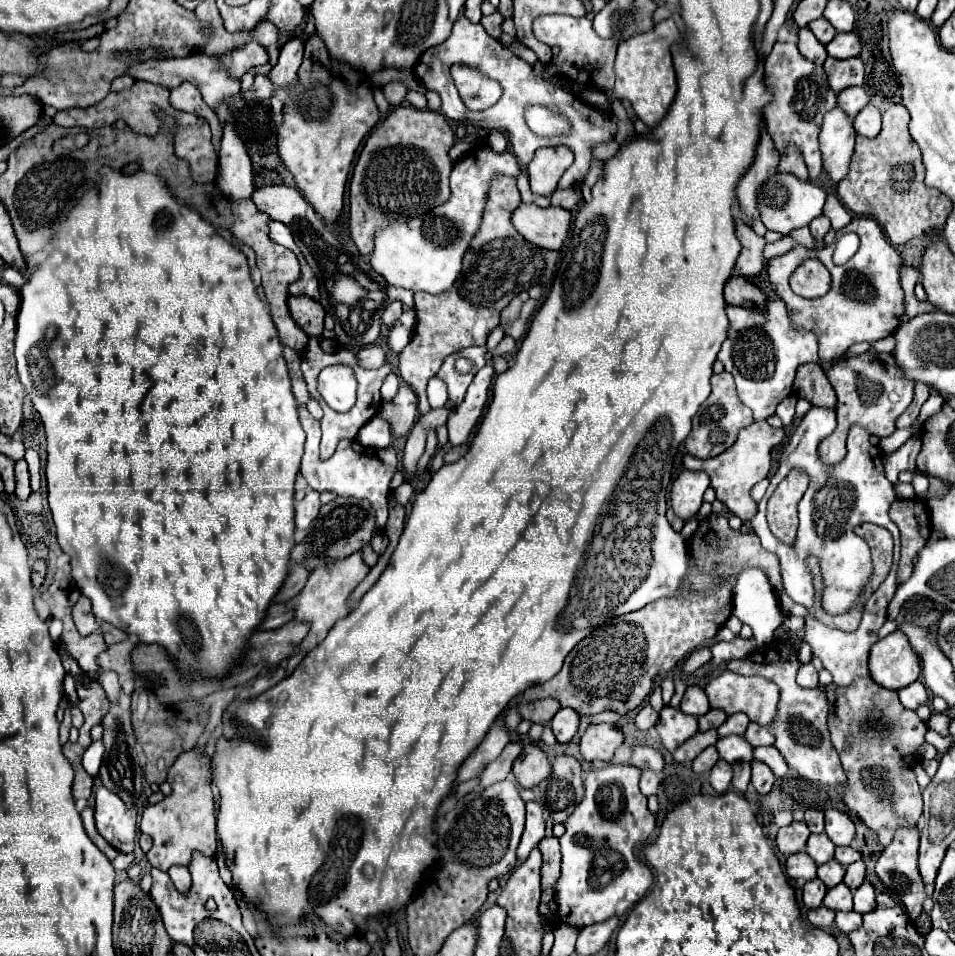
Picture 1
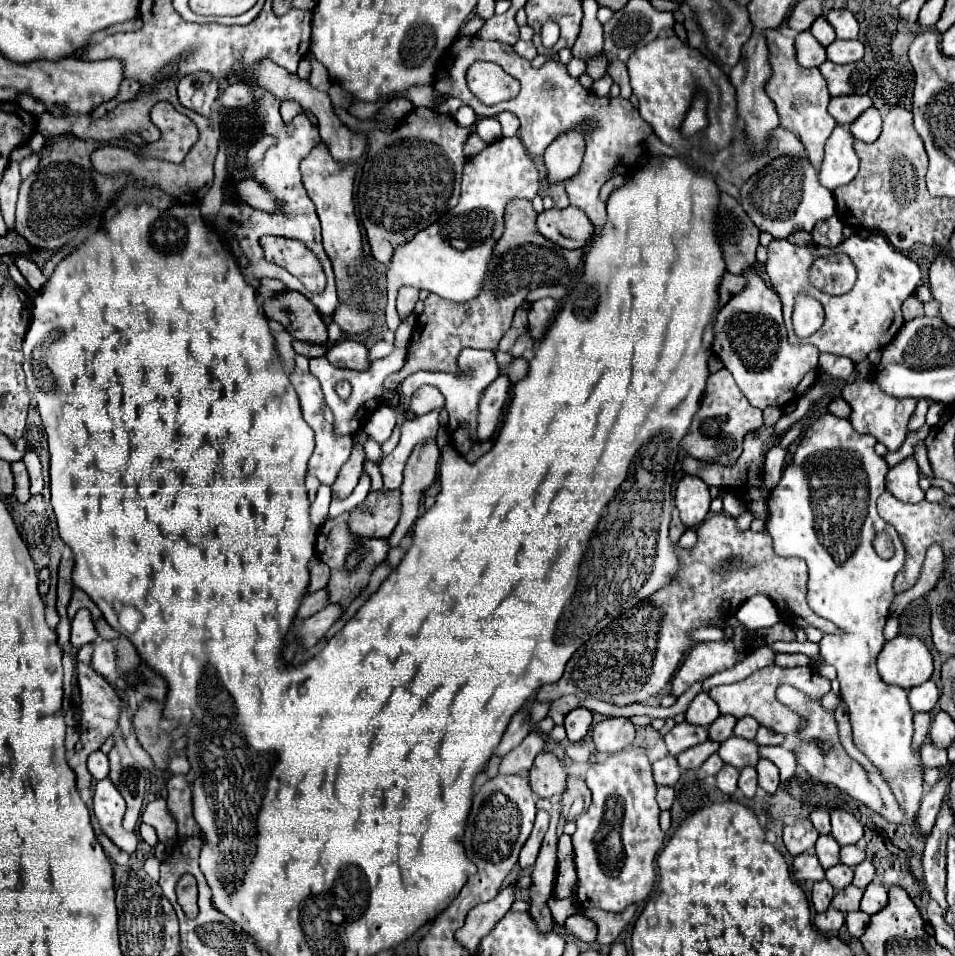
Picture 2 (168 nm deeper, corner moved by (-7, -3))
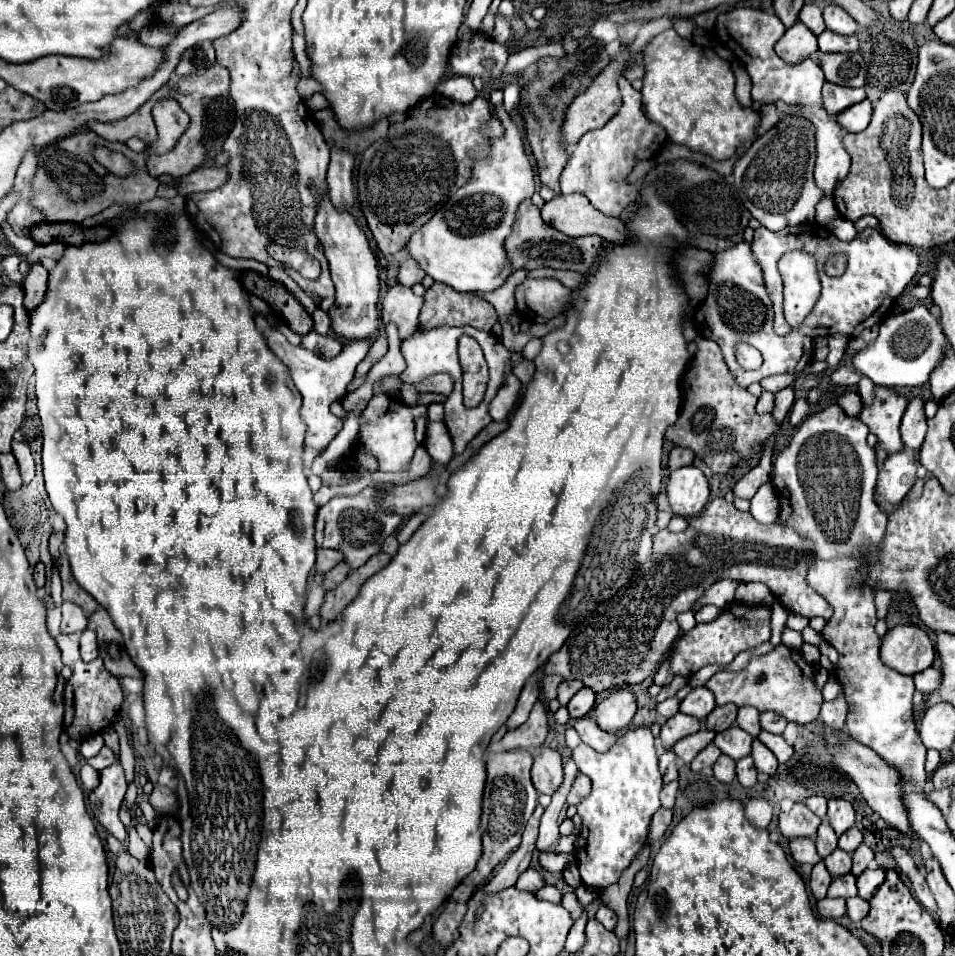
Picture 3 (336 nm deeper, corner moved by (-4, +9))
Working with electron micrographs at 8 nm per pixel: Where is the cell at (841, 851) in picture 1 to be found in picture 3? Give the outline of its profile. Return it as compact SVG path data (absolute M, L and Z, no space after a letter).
M852 826L850 830L846 830L846 832L840 836L838 848L842 848L842 850L846 850L846 852L852 854L860 844L862 844L862 832L860 832L856 826Z

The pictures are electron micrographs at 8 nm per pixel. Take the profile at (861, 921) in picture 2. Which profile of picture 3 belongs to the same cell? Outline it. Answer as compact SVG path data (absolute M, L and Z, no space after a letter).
M860 896L848 898L846 906L848 906L848 916L850 916L852 922L860 922L868 914L868 910L870 910L870 904L866 900L862 900Z

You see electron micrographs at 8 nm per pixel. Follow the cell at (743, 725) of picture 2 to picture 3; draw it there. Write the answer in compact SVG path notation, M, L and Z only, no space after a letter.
M742 706L738 710L738 718L736 718L736 724L746 730L750 736L758 736L758 732L762 730L760 728L760 722L758 722L758 716L760 712L756 708L750 708L750 706Z

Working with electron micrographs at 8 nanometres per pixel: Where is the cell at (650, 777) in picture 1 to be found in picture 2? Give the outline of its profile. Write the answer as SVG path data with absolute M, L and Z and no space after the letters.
M657 786L657 804L661 810L669 810L673 804L673 788L671 786Z

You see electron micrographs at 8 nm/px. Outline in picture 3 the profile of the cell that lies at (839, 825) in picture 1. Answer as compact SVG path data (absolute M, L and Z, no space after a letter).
M842 798L828 800L828 822L838 836L842 836L848 828L852 828L854 820L856 820L856 812L850 802Z

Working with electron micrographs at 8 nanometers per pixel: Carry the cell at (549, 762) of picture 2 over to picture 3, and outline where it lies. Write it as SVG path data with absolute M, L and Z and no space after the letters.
M542 748L534 758L532 784L540 794L554 794L562 784L562 756L552 748Z

